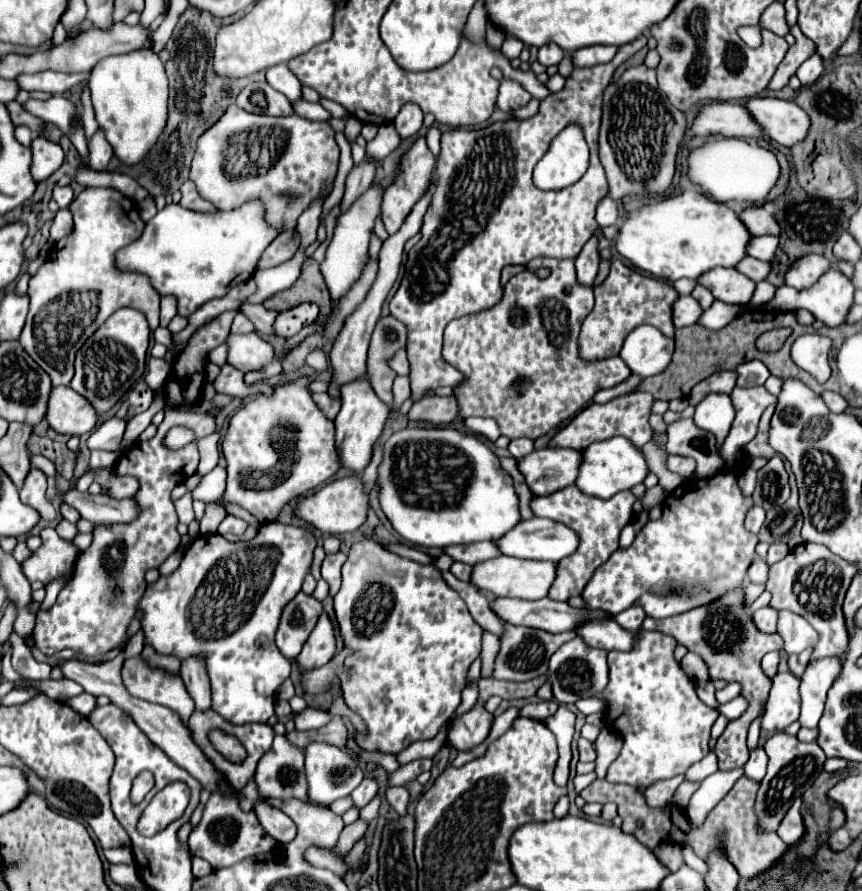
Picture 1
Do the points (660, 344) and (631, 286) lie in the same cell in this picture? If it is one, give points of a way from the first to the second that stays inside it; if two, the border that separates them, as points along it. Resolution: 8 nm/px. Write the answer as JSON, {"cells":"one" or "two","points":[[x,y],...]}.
{"cells":"two","points":[[619,355],[628,333],[640,325],[654,326],[664,335],[671,338],[674,337]]}

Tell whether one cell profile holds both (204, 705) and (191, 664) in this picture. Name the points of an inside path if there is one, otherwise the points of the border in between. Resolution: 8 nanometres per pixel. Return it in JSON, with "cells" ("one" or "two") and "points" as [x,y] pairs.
{"cells":"one","points":[[197,685]]}

